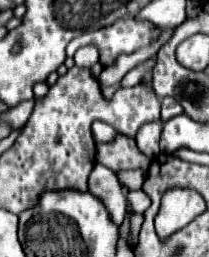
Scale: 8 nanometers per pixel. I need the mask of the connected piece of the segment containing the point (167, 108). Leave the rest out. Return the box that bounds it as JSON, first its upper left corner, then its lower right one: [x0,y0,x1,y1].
[162,96,182,122]

